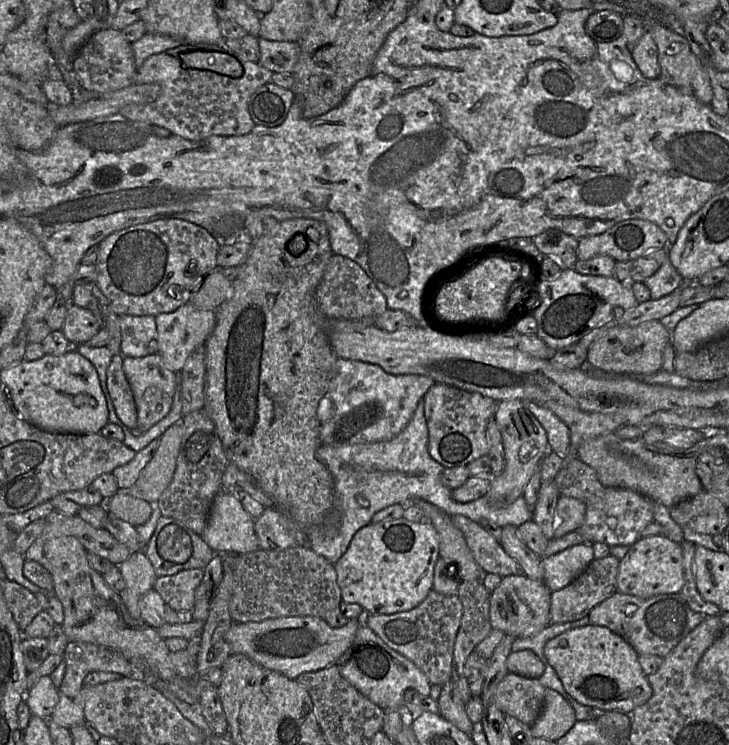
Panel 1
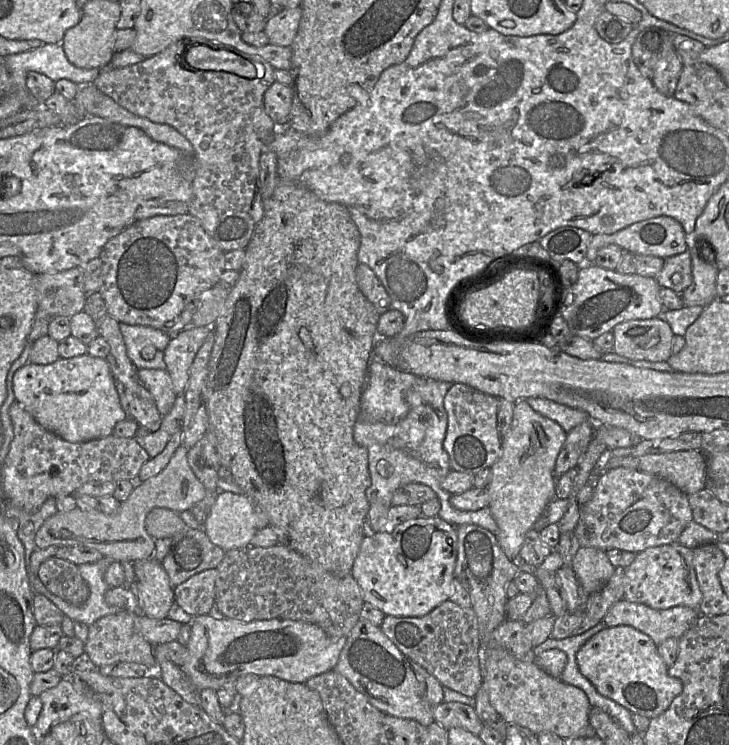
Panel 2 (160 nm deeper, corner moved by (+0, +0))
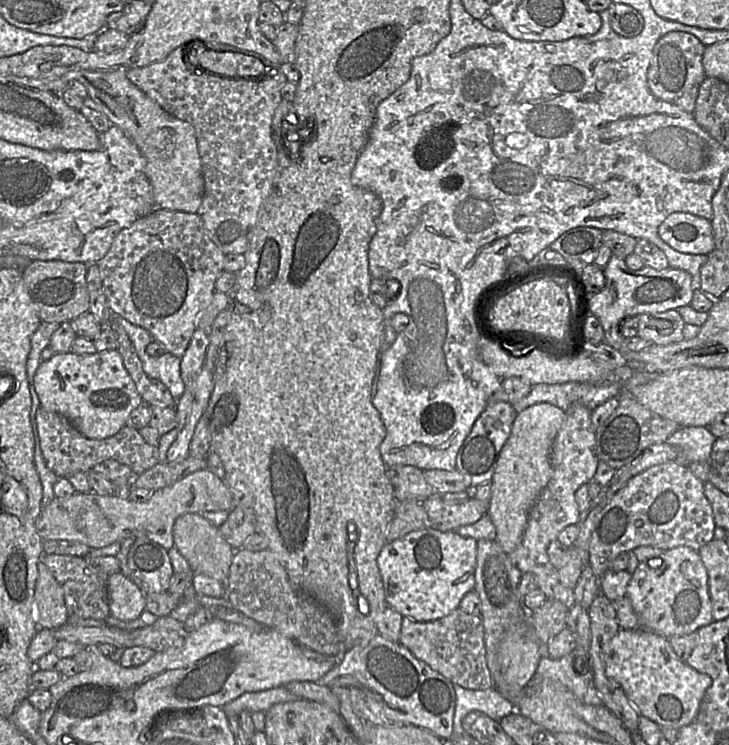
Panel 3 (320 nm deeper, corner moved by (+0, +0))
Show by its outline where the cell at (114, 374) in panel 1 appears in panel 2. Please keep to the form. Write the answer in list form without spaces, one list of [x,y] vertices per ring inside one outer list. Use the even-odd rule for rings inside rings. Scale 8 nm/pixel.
[[[137,382],[125,388],[125,395],[129,404],[129,417],[150,432],[158,430],[163,416],[159,413],[151,393]]]

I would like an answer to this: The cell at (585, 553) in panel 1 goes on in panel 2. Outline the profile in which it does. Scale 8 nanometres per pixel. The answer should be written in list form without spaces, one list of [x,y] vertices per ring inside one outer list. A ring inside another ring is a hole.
[[[591,547],[579,548],[573,558],[571,568],[588,594],[601,590],[616,570],[605,551]]]

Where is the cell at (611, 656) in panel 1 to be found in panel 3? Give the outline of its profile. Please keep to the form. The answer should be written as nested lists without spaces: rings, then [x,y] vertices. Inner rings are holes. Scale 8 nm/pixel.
[[[619,629],[604,646],[603,658],[606,676],[617,683],[639,715],[655,722],[661,729],[679,729],[696,718],[700,703],[712,679],[682,662],[673,651],[667,638],[646,629]]]

